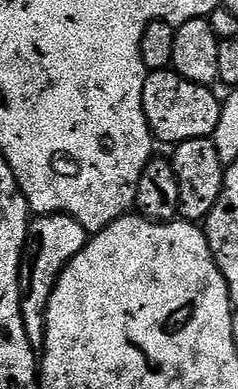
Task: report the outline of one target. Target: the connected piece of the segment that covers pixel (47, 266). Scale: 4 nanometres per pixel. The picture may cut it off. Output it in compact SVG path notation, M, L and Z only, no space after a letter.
M35 215L27 224L27 244L23 246L23 260L19 262L19 300L25 333L32 347L43 346L49 297L69 261L85 249L89 232L71 215Z

